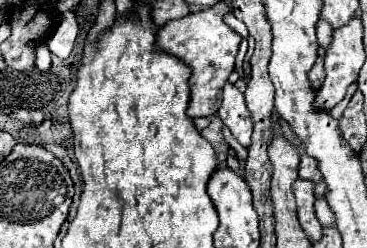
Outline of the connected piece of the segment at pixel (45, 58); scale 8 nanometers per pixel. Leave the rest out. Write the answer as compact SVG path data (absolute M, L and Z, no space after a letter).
M41 44L39 48L37 48L37 68L39 70L47 70L49 66L51 66L51 52L49 52L49 48L47 48L47 44Z

